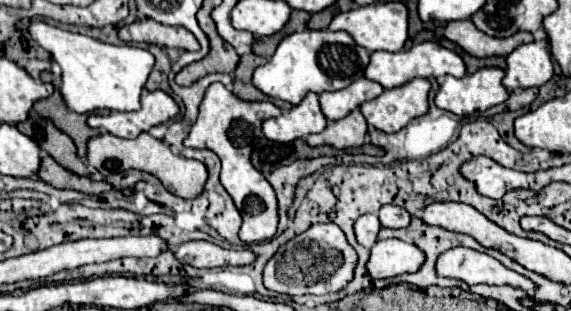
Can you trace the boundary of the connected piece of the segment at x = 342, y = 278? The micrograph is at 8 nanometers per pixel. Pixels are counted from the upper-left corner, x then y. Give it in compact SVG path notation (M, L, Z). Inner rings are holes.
M313 224L303 234L283 244L277 254L267 262L263 270L263 284L281 294L331 294L343 290L355 272L359 256L355 248L345 240L345 232L333 224Z

